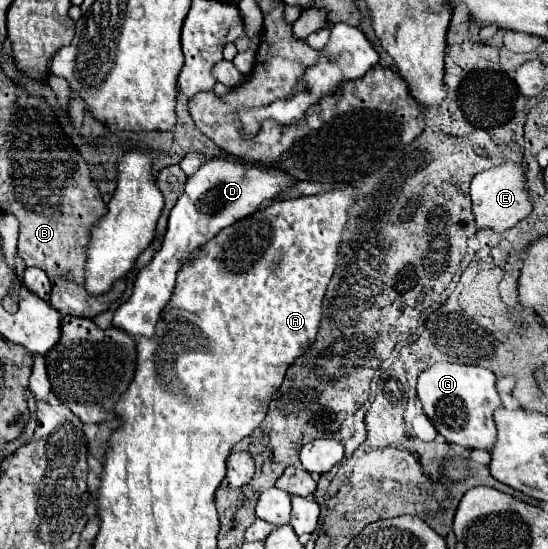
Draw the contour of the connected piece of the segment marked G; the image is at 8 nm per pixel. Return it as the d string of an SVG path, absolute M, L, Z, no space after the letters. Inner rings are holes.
M434 363L418 377L418 399L422 401L422 407L436 431L448 443L486 451L494 447L496 425L492 413L500 407L500 395L496 391L496 375L490 369L480 365Z

